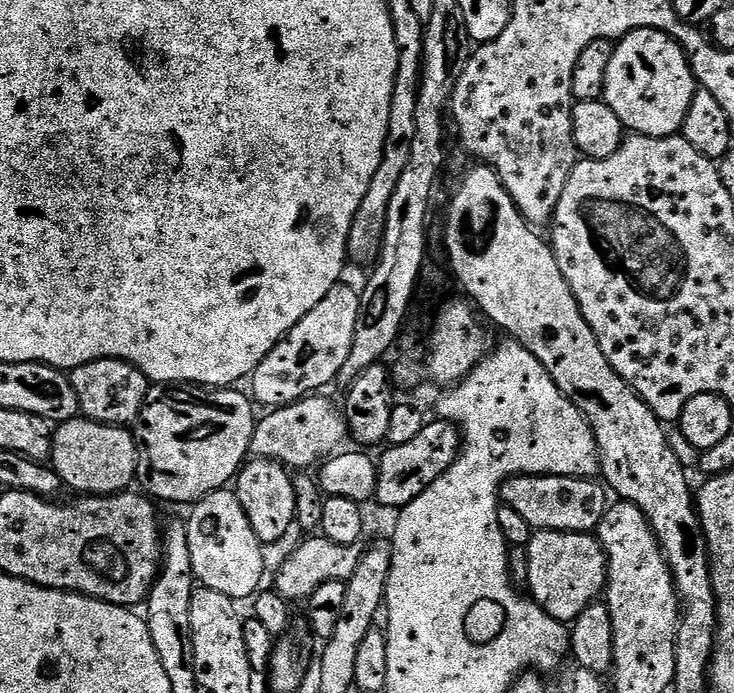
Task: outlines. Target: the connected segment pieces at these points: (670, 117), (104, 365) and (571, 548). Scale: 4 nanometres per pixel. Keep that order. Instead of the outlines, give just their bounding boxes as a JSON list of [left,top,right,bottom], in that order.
[[603,28,698,136],[71,360,150,426],[526,530,608,622]]

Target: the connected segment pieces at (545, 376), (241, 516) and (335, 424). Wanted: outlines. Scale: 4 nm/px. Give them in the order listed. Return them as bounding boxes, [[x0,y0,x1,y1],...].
[[414,342,598,512],[186,491,266,602],[251,394,348,470]]

